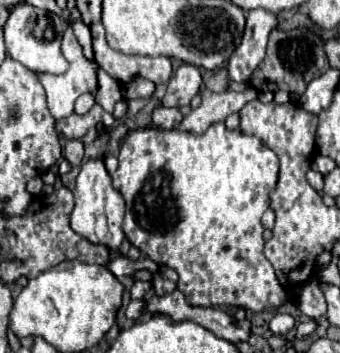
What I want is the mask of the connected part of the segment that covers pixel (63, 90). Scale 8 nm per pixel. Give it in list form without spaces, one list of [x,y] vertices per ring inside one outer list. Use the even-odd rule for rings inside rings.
[[[70,27],[64,31],[62,37],[62,55],[70,63],[66,73],[62,75],[38,73],[40,83],[48,95],[48,109],[54,119],[68,117],[72,113],[74,101],[82,93],[94,93],[94,89],[98,89],[96,65],[82,55],[82,47],[76,41]]]

